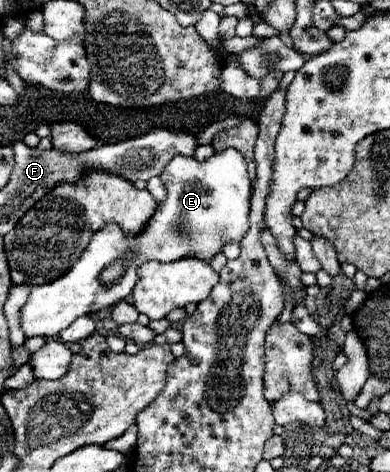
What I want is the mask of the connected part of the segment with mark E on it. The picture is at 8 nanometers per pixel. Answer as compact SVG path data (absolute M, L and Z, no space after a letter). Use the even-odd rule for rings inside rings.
M236 149L214 153L204 163L194 157L176 155L160 177L168 189L168 197L158 205L156 215L146 225L146 231L138 237L124 237L120 227L112 223L94 233L86 251L74 267L62 275L62 279L32 287L26 305L20 309L20 327L26 337L56 337L76 317L100 311L126 299L138 281L138 265L148 259L174 261L194 255L210 261L222 251L226 241L240 241L248 231L250 179L246 161ZM112 265L116 265L116 281L102 275Z

